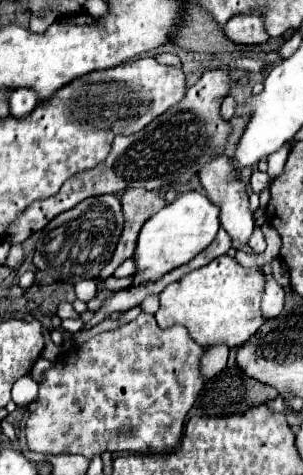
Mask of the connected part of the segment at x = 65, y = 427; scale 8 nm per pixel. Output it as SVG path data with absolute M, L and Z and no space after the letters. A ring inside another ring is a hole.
M141 313L135 321L115 329L105 331L73 353L69 351L51 369L43 374L39 385L39 399L33 413L27 419L25 435L27 447L35 453L79 453L85 457L101 455L103 451L135 451L135 453L167 453L173 451L183 435L185 415L193 407L199 391L203 389L201 377L201 353L203 347L197 345L187 329L171 327L161 329L153 315Z

